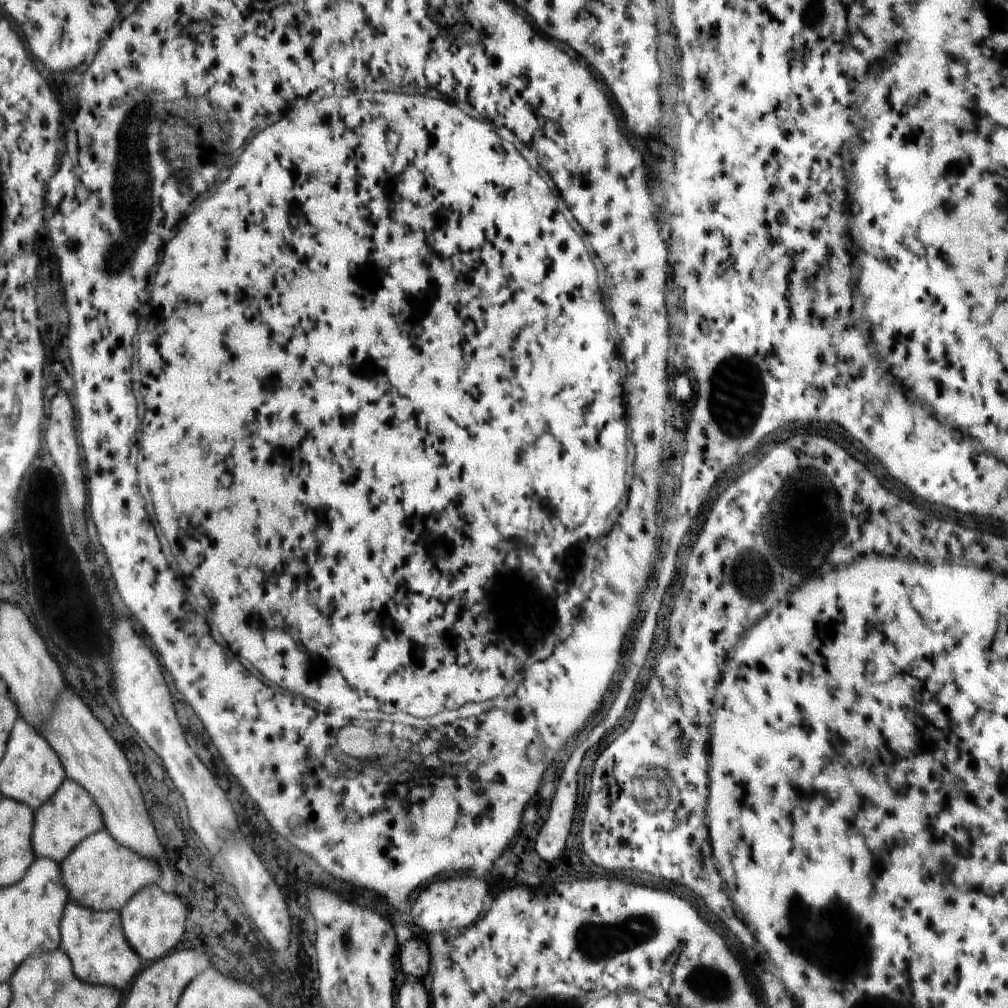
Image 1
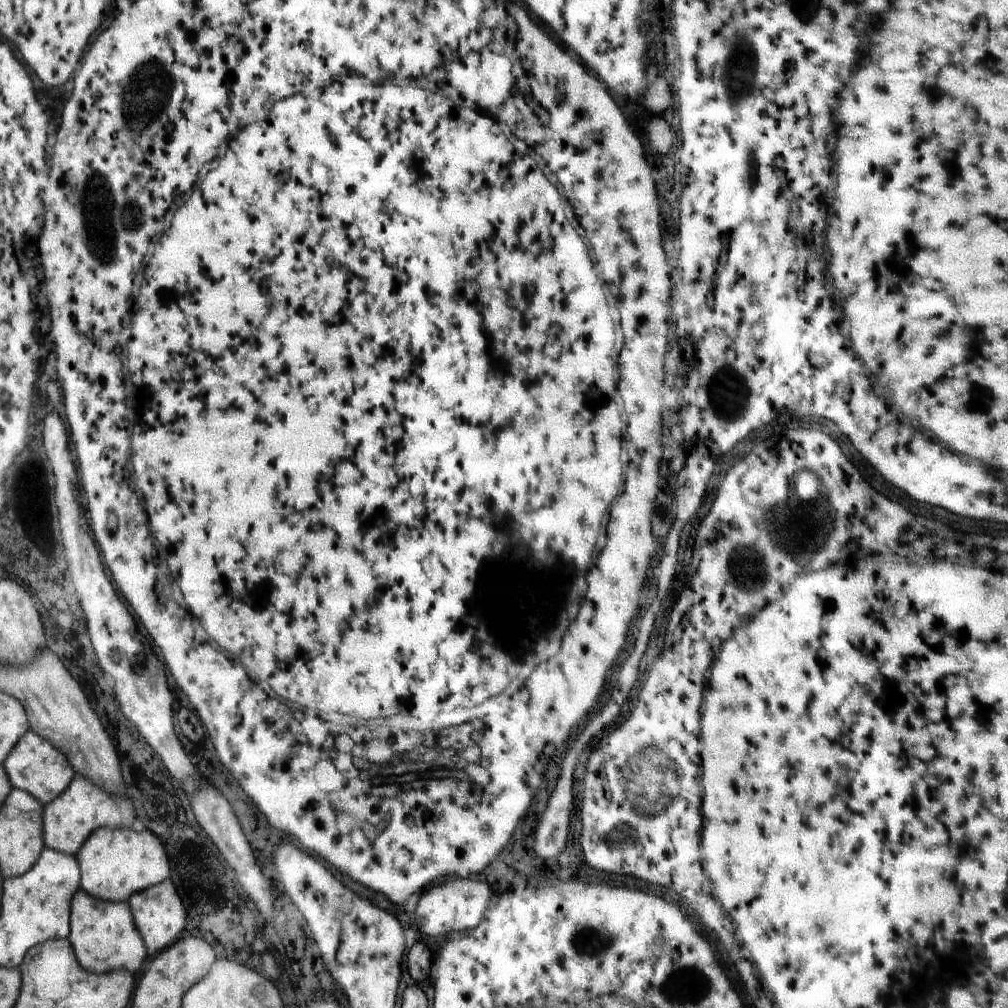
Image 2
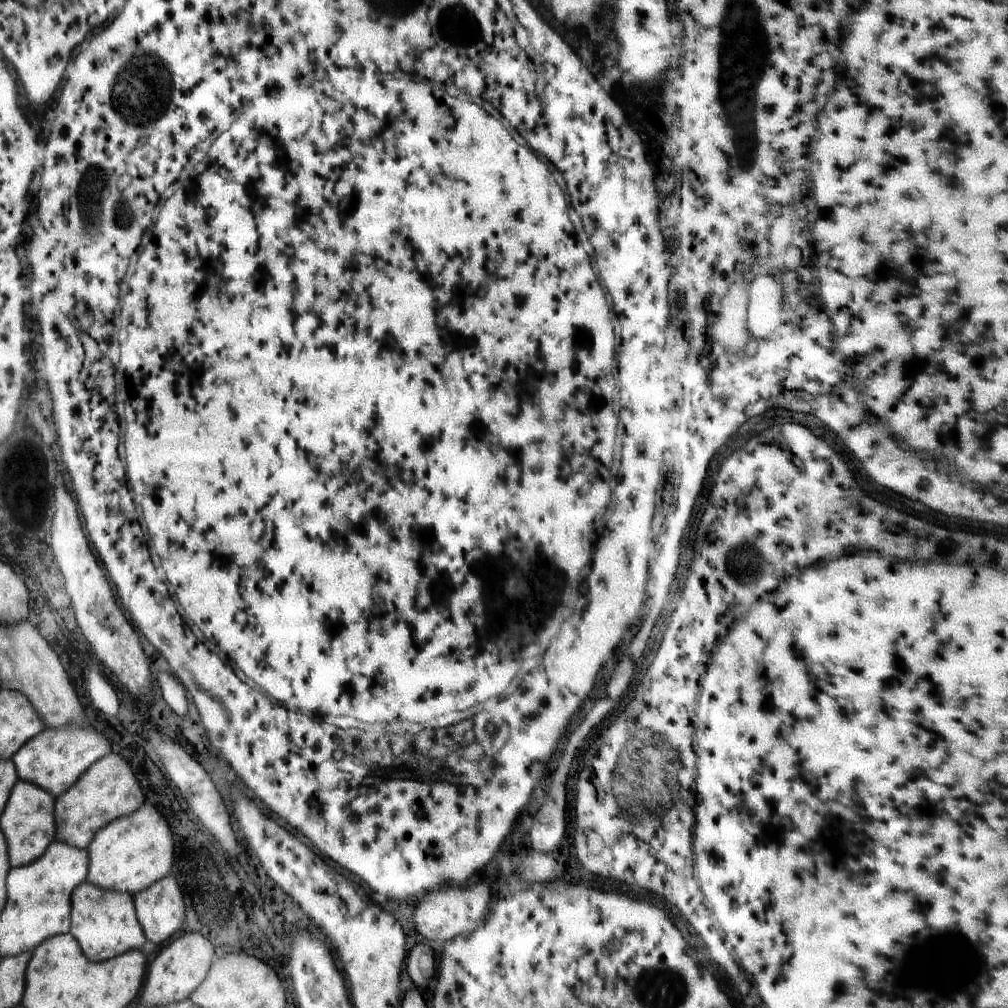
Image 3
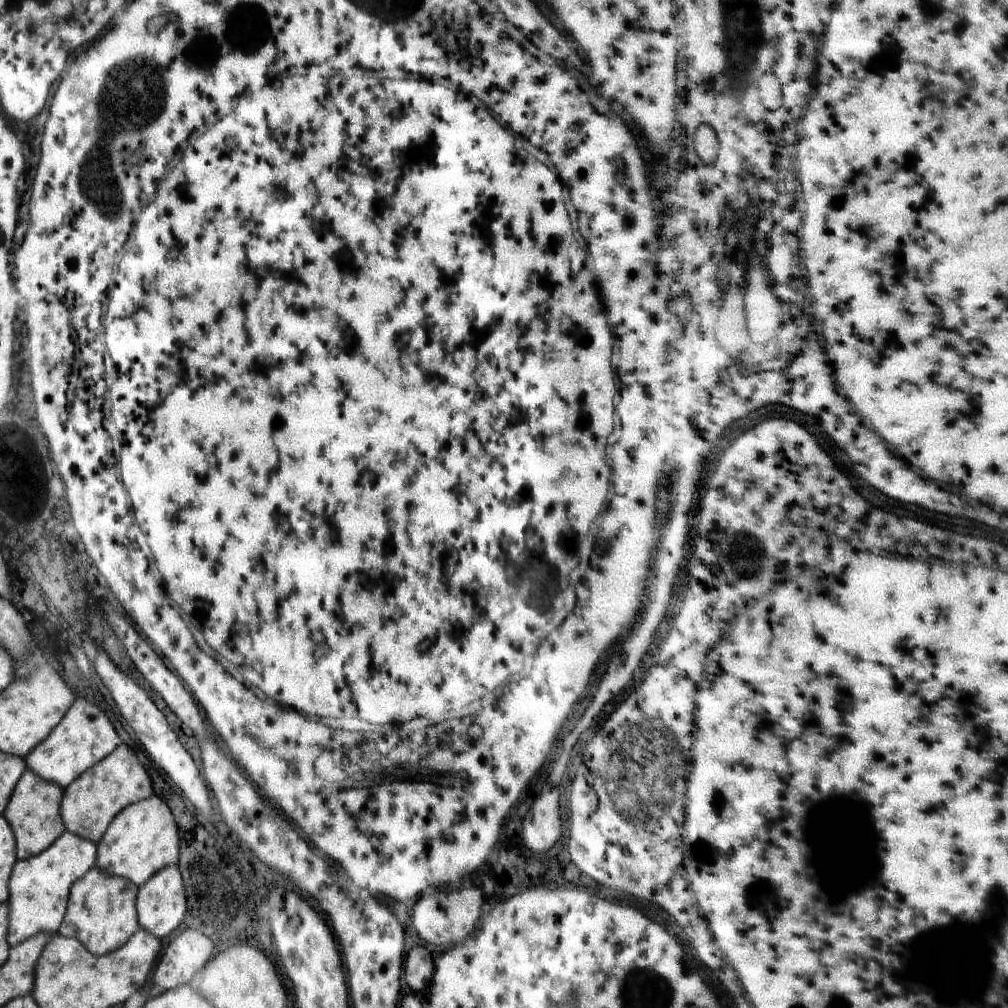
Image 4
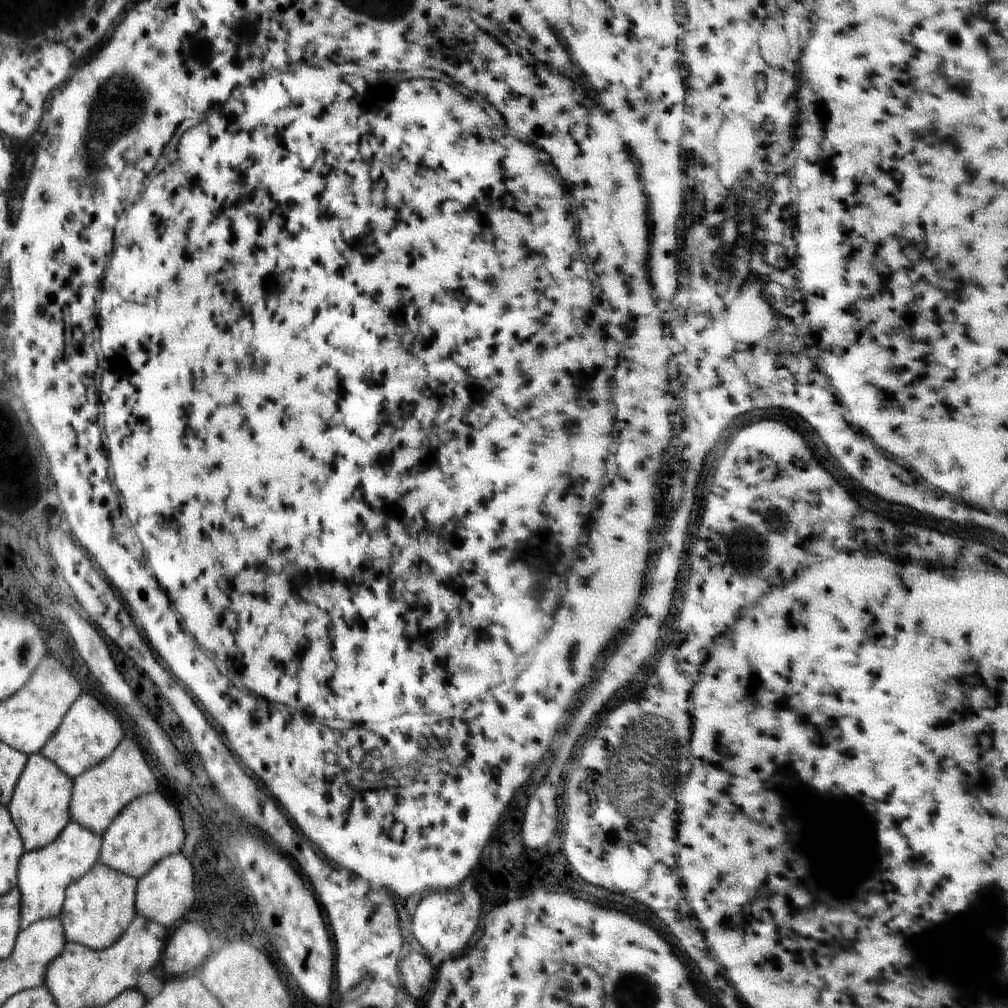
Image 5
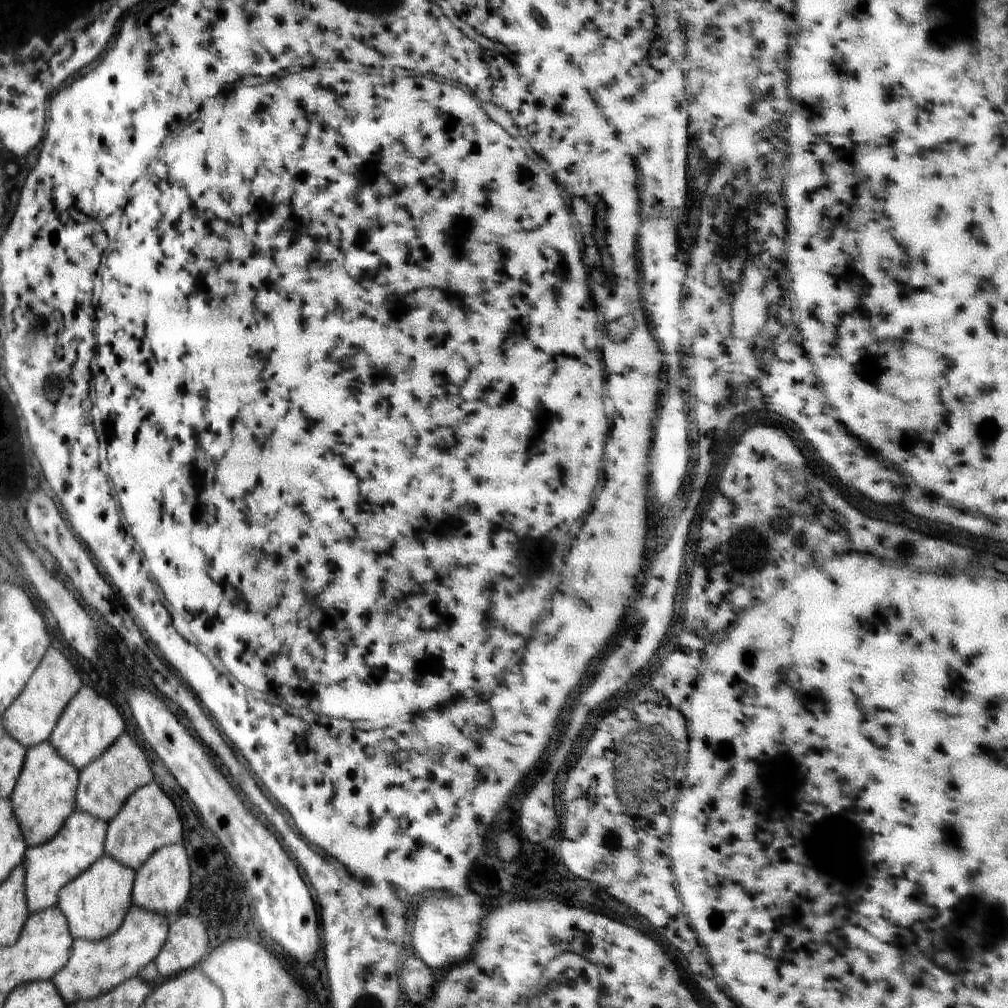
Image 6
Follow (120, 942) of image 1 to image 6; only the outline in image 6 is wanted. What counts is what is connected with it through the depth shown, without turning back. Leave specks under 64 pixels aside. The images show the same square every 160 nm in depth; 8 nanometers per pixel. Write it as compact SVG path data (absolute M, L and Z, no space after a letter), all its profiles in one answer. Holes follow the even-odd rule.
M105 855L80 877L64 886L59 894L58 907L68 919L74 940L102 941L113 935L132 906L132 882L135 882L134 869Z

